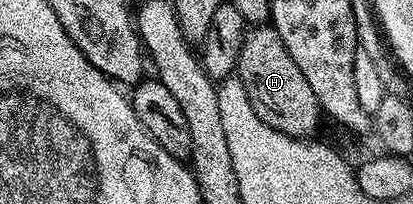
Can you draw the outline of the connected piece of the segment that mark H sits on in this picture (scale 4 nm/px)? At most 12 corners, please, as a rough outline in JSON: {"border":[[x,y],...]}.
{"border":[[272,23],[246,31],[236,75],[267,126],[309,138],[323,121]]}

